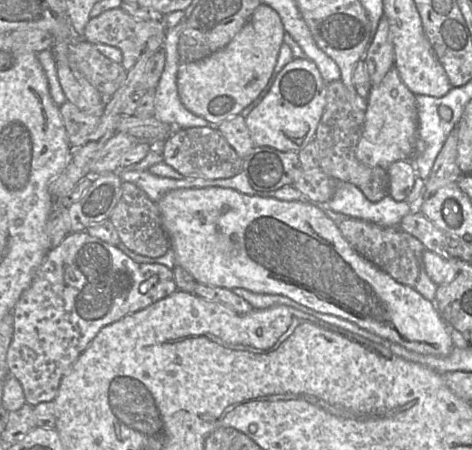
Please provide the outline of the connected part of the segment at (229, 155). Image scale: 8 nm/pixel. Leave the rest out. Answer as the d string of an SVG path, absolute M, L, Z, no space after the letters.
M188 128L175 130L162 144L163 163L172 167L184 178L205 180L227 179L241 173L243 159L227 143L217 130L212 128Z

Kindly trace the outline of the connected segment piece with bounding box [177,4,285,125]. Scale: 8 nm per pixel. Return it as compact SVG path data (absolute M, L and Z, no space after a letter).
M259 5L226 47L202 60L179 64L177 89L183 106L212 125L239 116L268 85L284 35L278 13L267 5Z

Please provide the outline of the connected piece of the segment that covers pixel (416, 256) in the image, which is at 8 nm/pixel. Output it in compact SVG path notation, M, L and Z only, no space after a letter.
M355 218L337 223L349 245L361 256L386 272L400 284L414 287L423 271L422 255L426 251L422 243L396 227L384 227Z

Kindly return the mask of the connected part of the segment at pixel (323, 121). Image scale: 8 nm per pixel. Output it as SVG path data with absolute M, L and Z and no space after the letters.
M340 79L326 83L325 96L325 108L312 140L318 147L319 169L337 181L356 186L369 201L380 201L389 193L387 169L366 166L355 156L365 120L366 101L353 84L346 86Z

